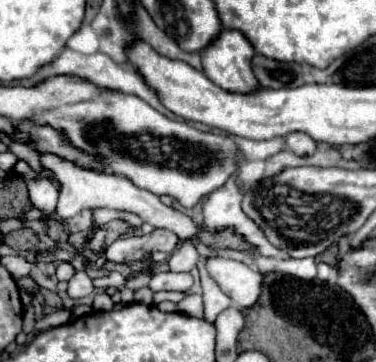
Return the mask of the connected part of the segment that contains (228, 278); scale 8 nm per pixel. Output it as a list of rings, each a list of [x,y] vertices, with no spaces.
[[[209,258],[207,270],[221,290],[231,298],[237,308],[251,308],[259,300],[263,288],[263,274],[243,262],[229,258]]]

